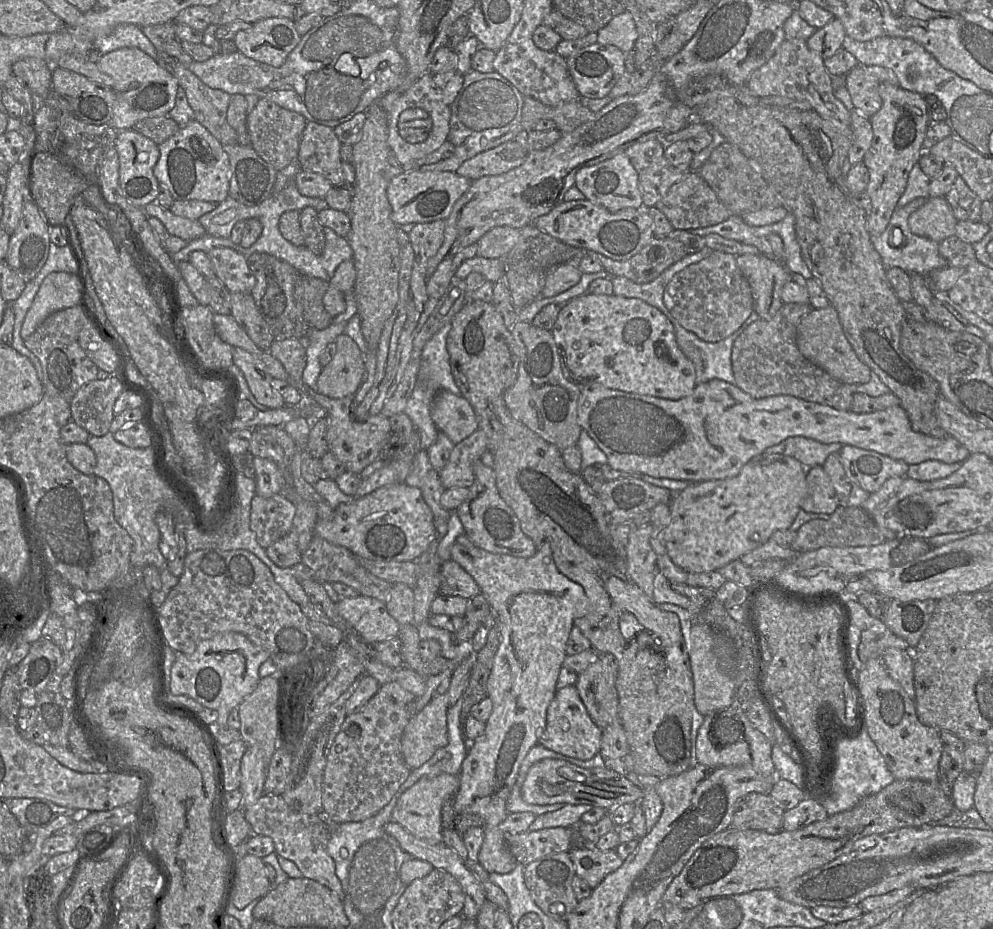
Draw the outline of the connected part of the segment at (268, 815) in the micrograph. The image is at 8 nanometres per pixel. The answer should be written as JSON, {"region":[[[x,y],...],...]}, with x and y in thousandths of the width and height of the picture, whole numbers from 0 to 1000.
{"region":[[[268,856],[252,869],[246,869],[246,879],[254,890],[254,897],[274,902],[277,917],[296,928],[305,944],[321,949],[344,968],[346,961],[337,940],[337,928],[329,918],[332,886],[325,877],[310,877],[293,872],[283,856]]]}

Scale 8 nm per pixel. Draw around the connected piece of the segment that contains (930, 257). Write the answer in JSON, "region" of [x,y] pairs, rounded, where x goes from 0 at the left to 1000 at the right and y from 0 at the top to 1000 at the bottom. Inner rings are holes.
{"region":[[[924,212],[909,223],[902,223],[891,248],[886,253],[877,254],[877,262],[886,274],[888,284],[892,291],[904,287],[915,295],[923,294],[935,299],[936,294],[939,291],[946,290],[954,285],[954,281],[946,273],[946,262],[919,252],[914,243],[914,235],[916,230],[927,223],[933,215],[934,213]],[[900,244],[906,245],[908,250],[908,262],[904,266],[896,265],[894,262],[895,253]]]}

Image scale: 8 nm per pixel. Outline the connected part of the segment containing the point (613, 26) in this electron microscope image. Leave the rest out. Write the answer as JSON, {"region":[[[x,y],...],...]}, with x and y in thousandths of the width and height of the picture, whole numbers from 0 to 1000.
{"region":[[[632,12],[618,17],[611,27],[601,33],[603,47],[615,47],[626,56],[636,56],[640,45],[640,28]]]}

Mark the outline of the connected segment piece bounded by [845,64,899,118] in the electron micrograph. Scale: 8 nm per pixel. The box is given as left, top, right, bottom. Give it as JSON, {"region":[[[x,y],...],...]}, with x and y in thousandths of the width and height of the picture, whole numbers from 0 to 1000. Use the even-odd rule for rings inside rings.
{"region":[[[862,70],[851,81],[851,94],[856,102],[859,117],[876,127],[888,113],[884,99],[887,89],[905,93],[901,79],[888,71]]]}

